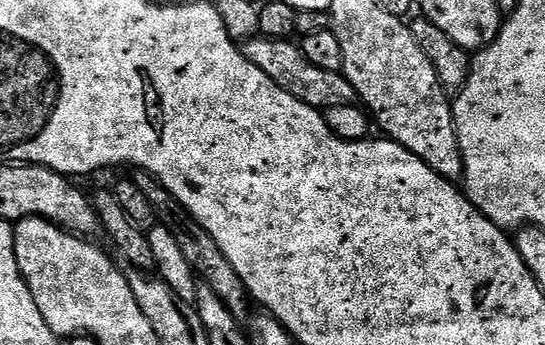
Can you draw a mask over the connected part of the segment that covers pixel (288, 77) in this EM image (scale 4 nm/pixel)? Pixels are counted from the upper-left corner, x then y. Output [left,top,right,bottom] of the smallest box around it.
[243,34,357,110]

